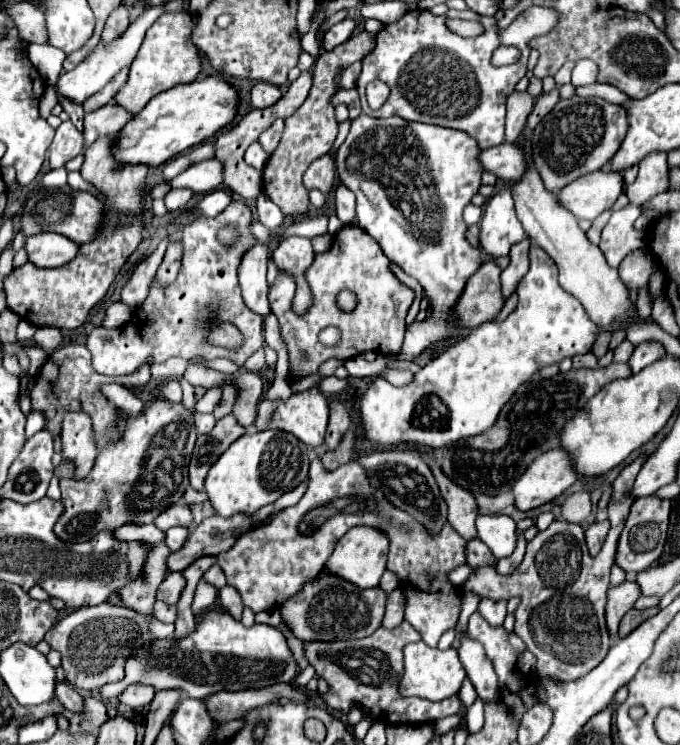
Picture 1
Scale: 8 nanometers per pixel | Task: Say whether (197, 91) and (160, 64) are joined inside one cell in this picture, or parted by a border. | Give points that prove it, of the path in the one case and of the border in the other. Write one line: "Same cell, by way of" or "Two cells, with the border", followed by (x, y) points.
Two cells, with the border (135, 115), (154, 96), (170, 90), (174, 86), (192, 83), (201, 75)

